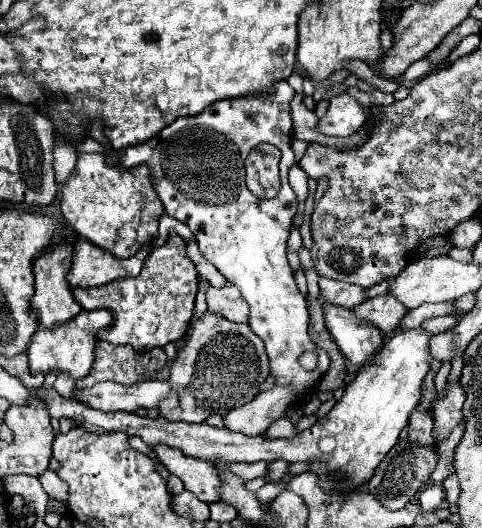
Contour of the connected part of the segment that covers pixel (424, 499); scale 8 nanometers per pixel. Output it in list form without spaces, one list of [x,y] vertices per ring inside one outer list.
[[[432,484],[432,486],[426,486],[420,496],[418,496],[418,504],[422,506],[424,512],[434,512],[442,506],[442,500],[444,500],[444,490],[442,486],[438,484]]]

